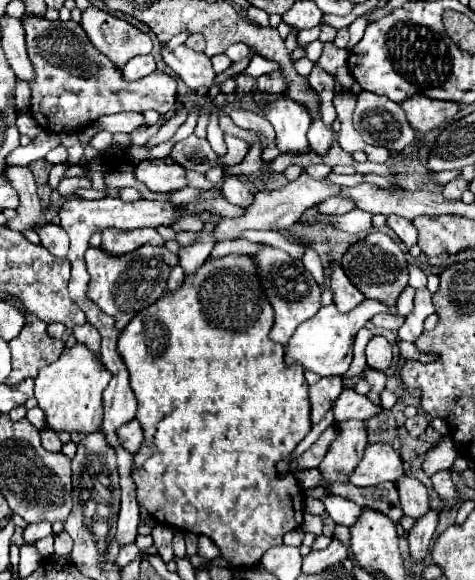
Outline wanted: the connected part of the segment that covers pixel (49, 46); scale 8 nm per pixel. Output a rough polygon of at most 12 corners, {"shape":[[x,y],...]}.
{"shape":[[24,18],[30,112],[80,132],[174,108],[176,78],[124,82],[76,22]]}

